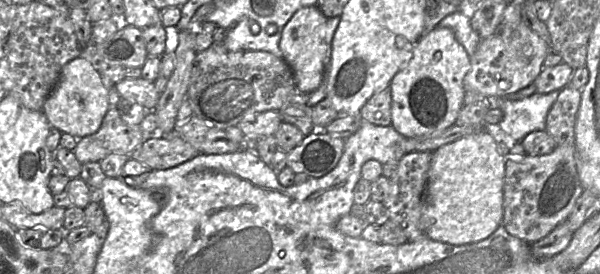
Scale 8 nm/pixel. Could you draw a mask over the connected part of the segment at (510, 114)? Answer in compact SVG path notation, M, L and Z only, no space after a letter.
M560 90L547 94L534 93L521 99L508 97L487 97L492 109L500 109L503 118L499 127L516 142L529 133L546 129L547 114L556 101Z

